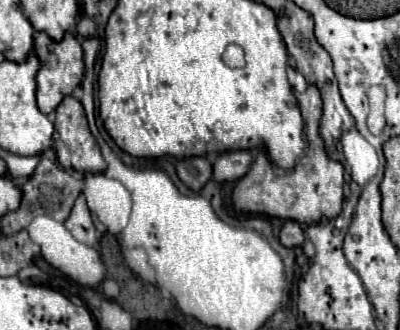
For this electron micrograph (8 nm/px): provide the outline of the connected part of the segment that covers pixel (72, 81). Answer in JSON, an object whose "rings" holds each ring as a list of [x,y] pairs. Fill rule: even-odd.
{"rings":[[[43,31],[35,33],[35,51],[33,51],[39,61],[41,61],[41,69],[37,73],[37,105],[39,109],[49,115],[57,109],[57,105],[63,101],[63,97],[71,95],[75,91],[75,87],[81,83],[83,79],[83,49],[79,39],[73,33],[67,33],[61,41],[53,41],[49,35],[45,35]]]}

